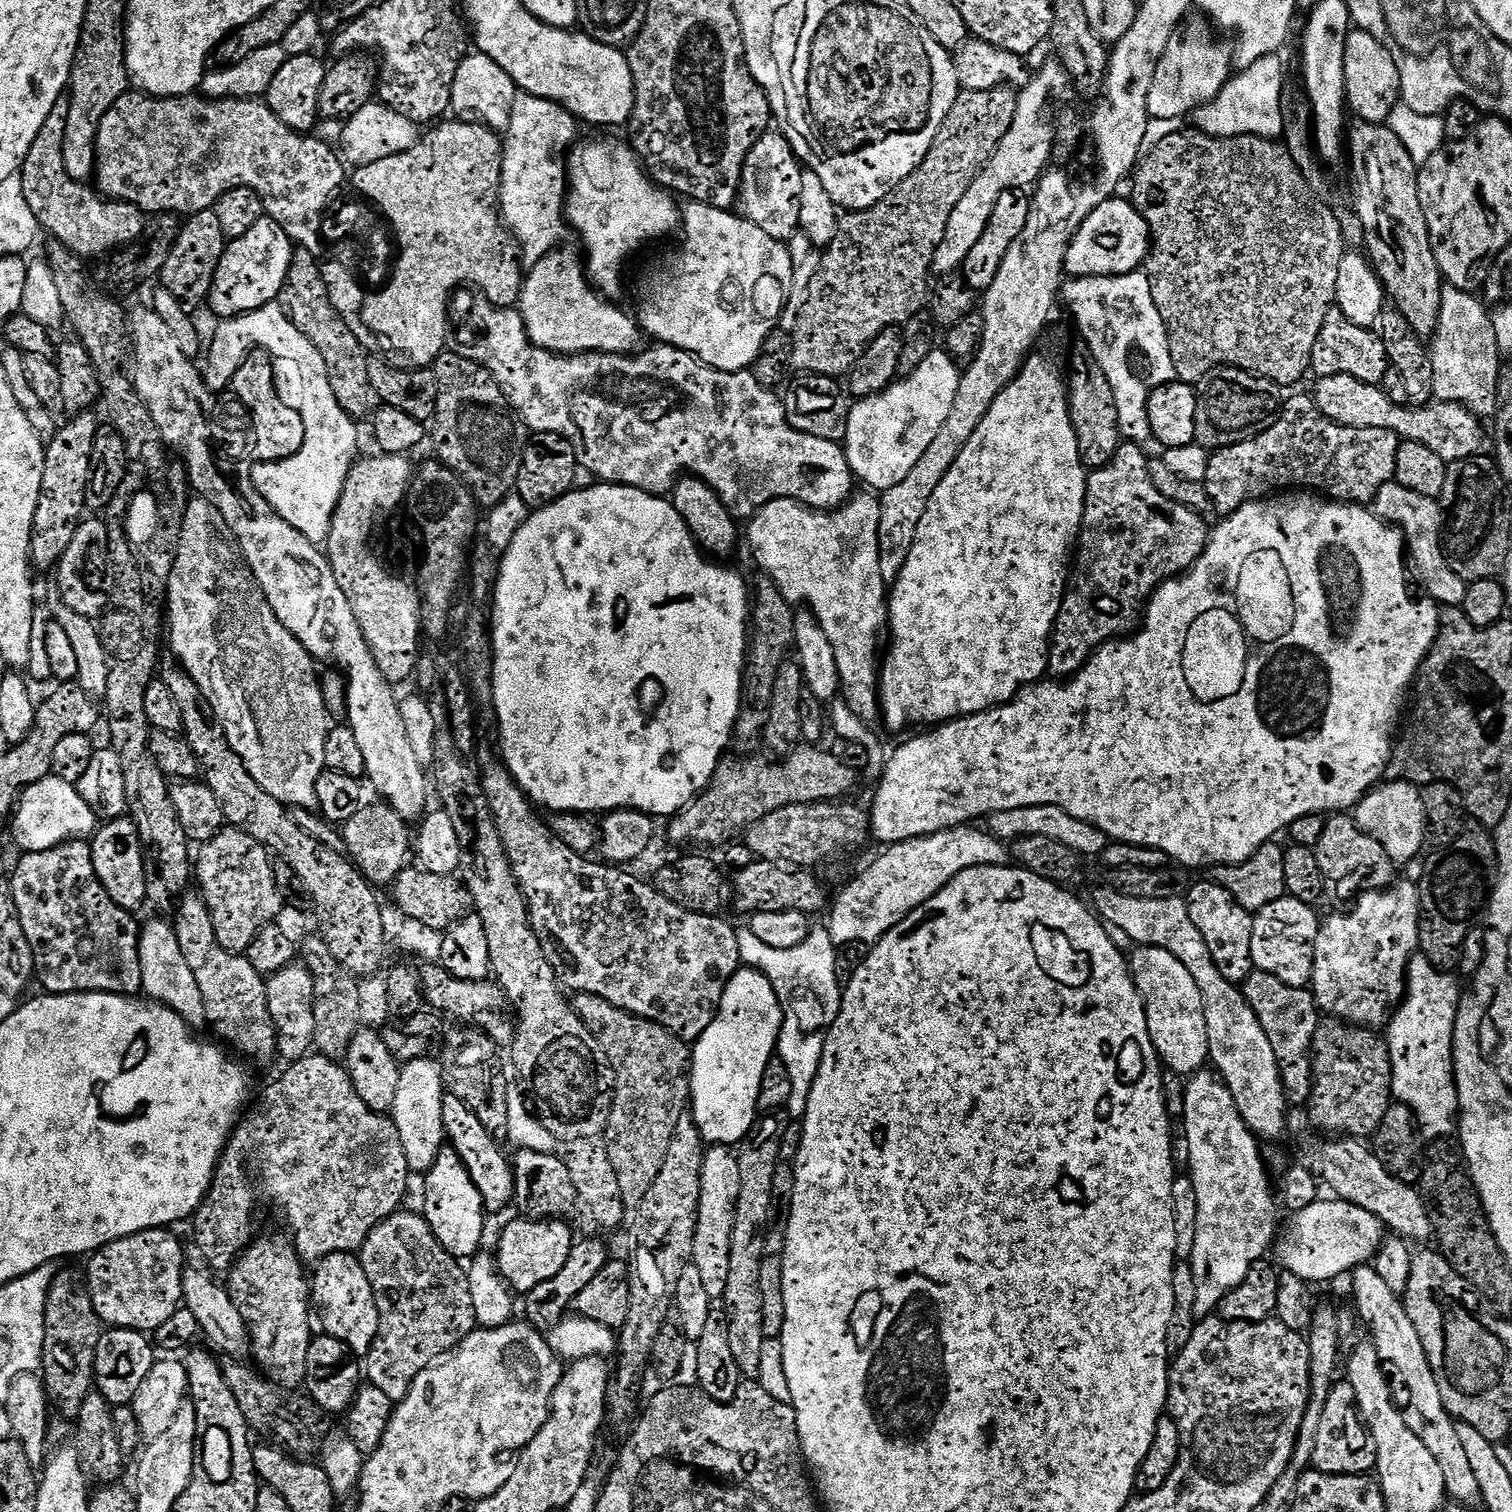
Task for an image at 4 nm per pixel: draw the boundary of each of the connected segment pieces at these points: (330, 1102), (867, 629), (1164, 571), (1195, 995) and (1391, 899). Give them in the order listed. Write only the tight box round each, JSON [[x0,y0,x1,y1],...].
[[192,1054,410,1272],[747,498,886,701],[1047,443,1210,677],[1131,946,1210,1078],[1310,880,1420,1030]]

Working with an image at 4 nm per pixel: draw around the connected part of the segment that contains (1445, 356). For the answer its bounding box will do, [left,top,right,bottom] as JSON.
[1430,286,1502,418]

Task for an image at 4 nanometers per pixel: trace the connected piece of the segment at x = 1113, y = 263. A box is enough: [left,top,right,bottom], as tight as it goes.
[1063,199,1150,277]

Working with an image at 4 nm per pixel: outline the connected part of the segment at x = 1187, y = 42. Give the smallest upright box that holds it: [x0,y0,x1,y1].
[1147,26,1234,121]

